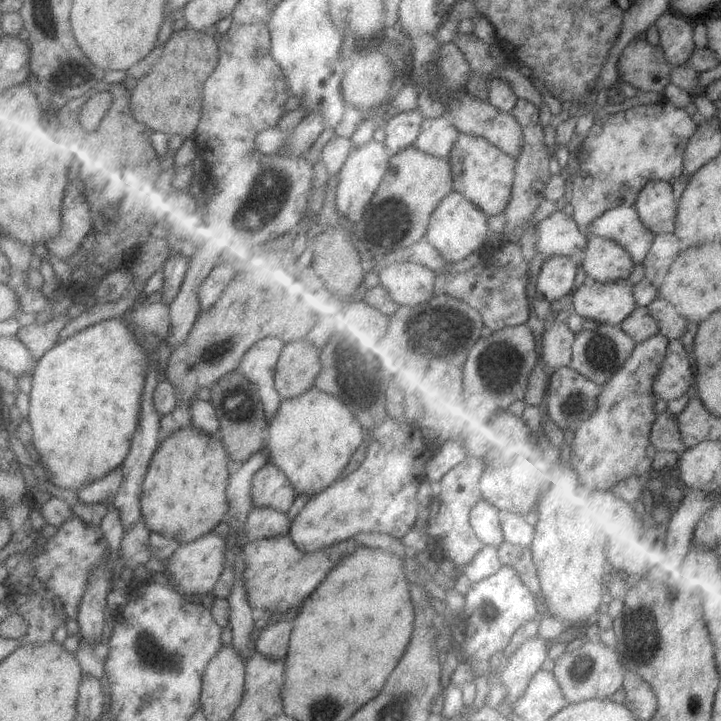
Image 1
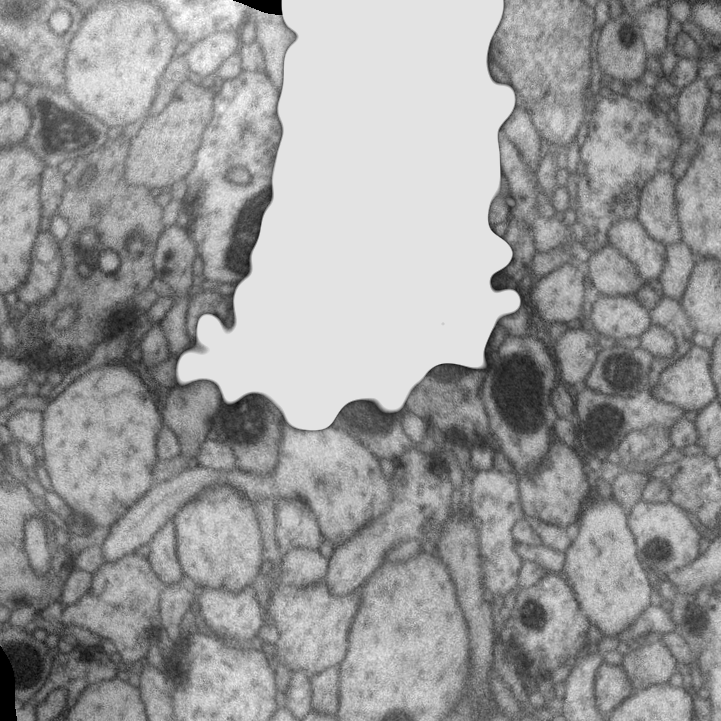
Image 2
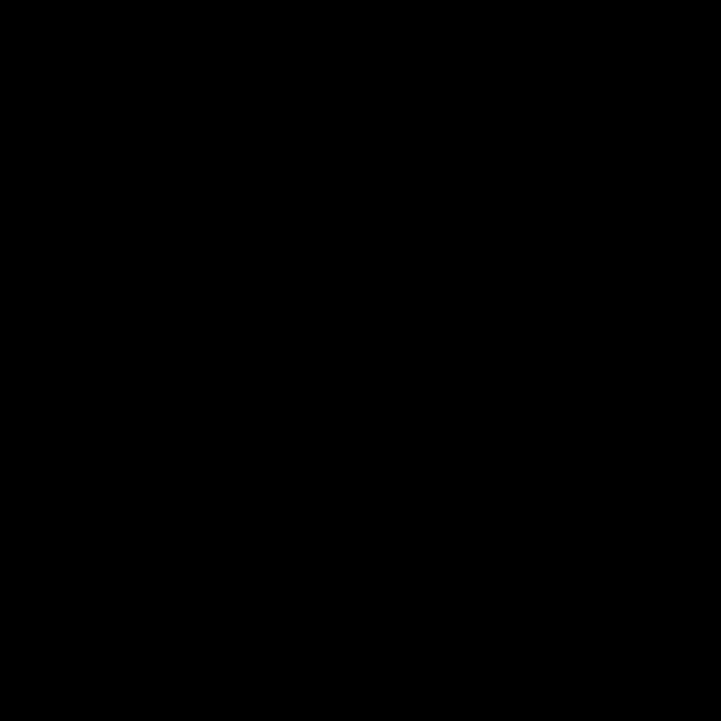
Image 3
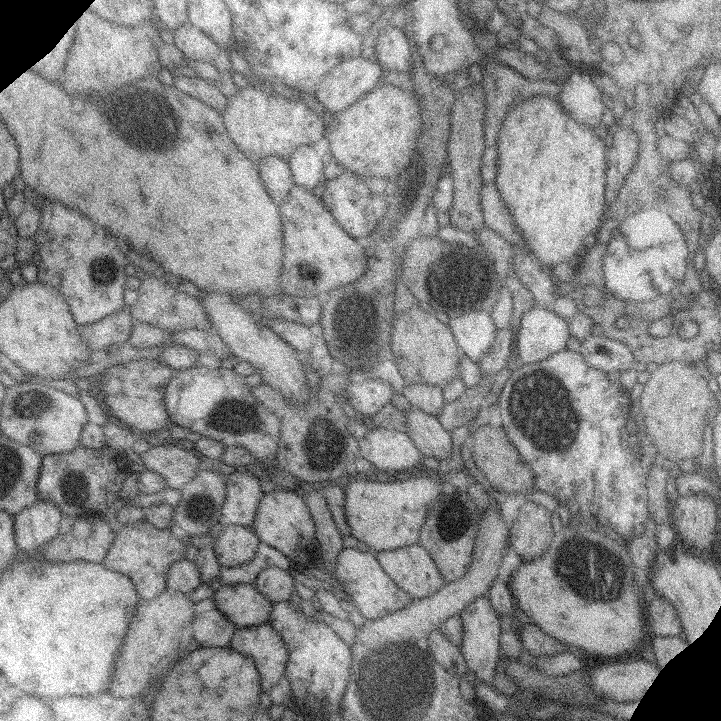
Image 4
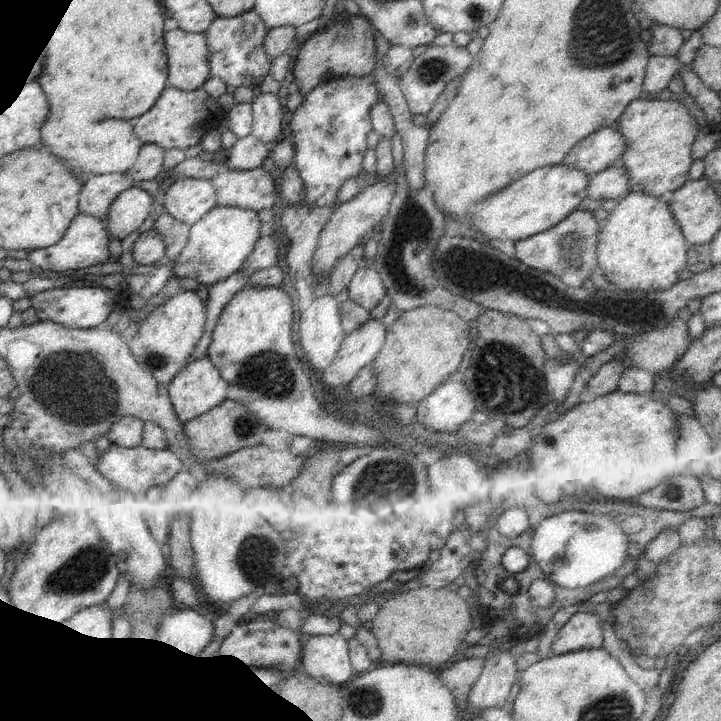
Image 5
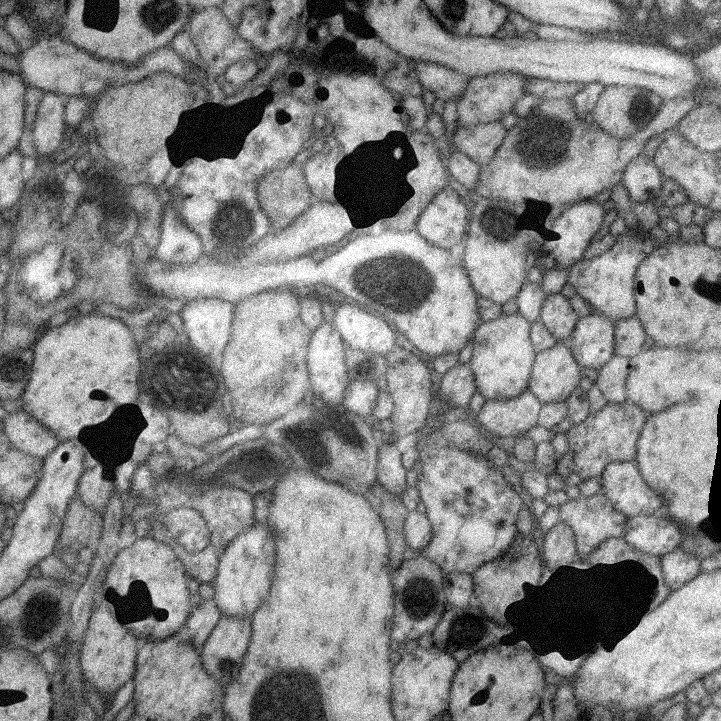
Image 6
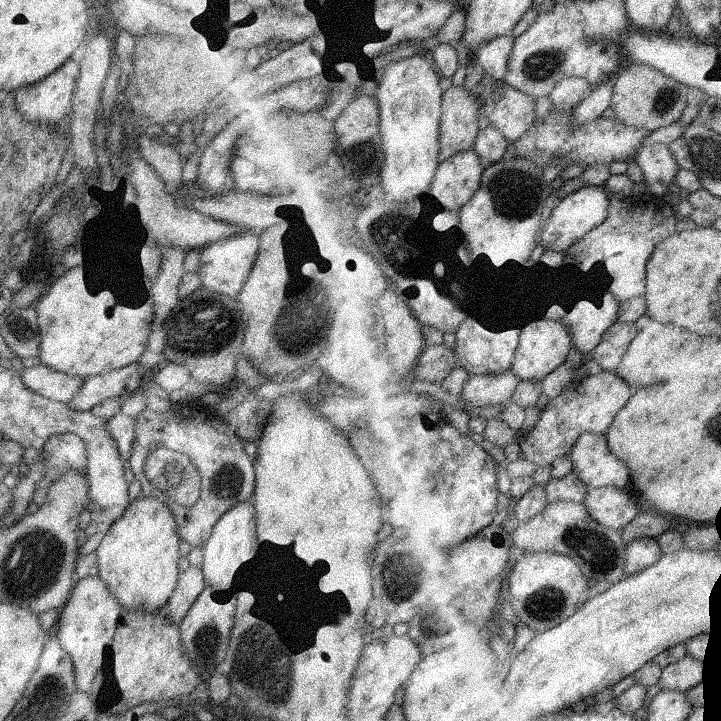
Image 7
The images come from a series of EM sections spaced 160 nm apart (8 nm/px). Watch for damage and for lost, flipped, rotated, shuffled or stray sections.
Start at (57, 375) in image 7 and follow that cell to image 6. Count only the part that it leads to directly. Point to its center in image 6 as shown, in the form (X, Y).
(26, 433)

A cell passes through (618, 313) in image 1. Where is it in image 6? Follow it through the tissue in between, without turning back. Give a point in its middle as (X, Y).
(555, 375)

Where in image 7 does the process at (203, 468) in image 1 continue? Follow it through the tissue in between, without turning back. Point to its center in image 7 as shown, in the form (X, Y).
(141, 555)

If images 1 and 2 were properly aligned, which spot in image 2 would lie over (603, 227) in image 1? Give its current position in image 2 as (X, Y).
(609, 232)

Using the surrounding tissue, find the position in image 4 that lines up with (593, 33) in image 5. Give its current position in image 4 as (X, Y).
(148, 136)

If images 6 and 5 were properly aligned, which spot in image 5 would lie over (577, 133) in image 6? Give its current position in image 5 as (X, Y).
(36, 378)

